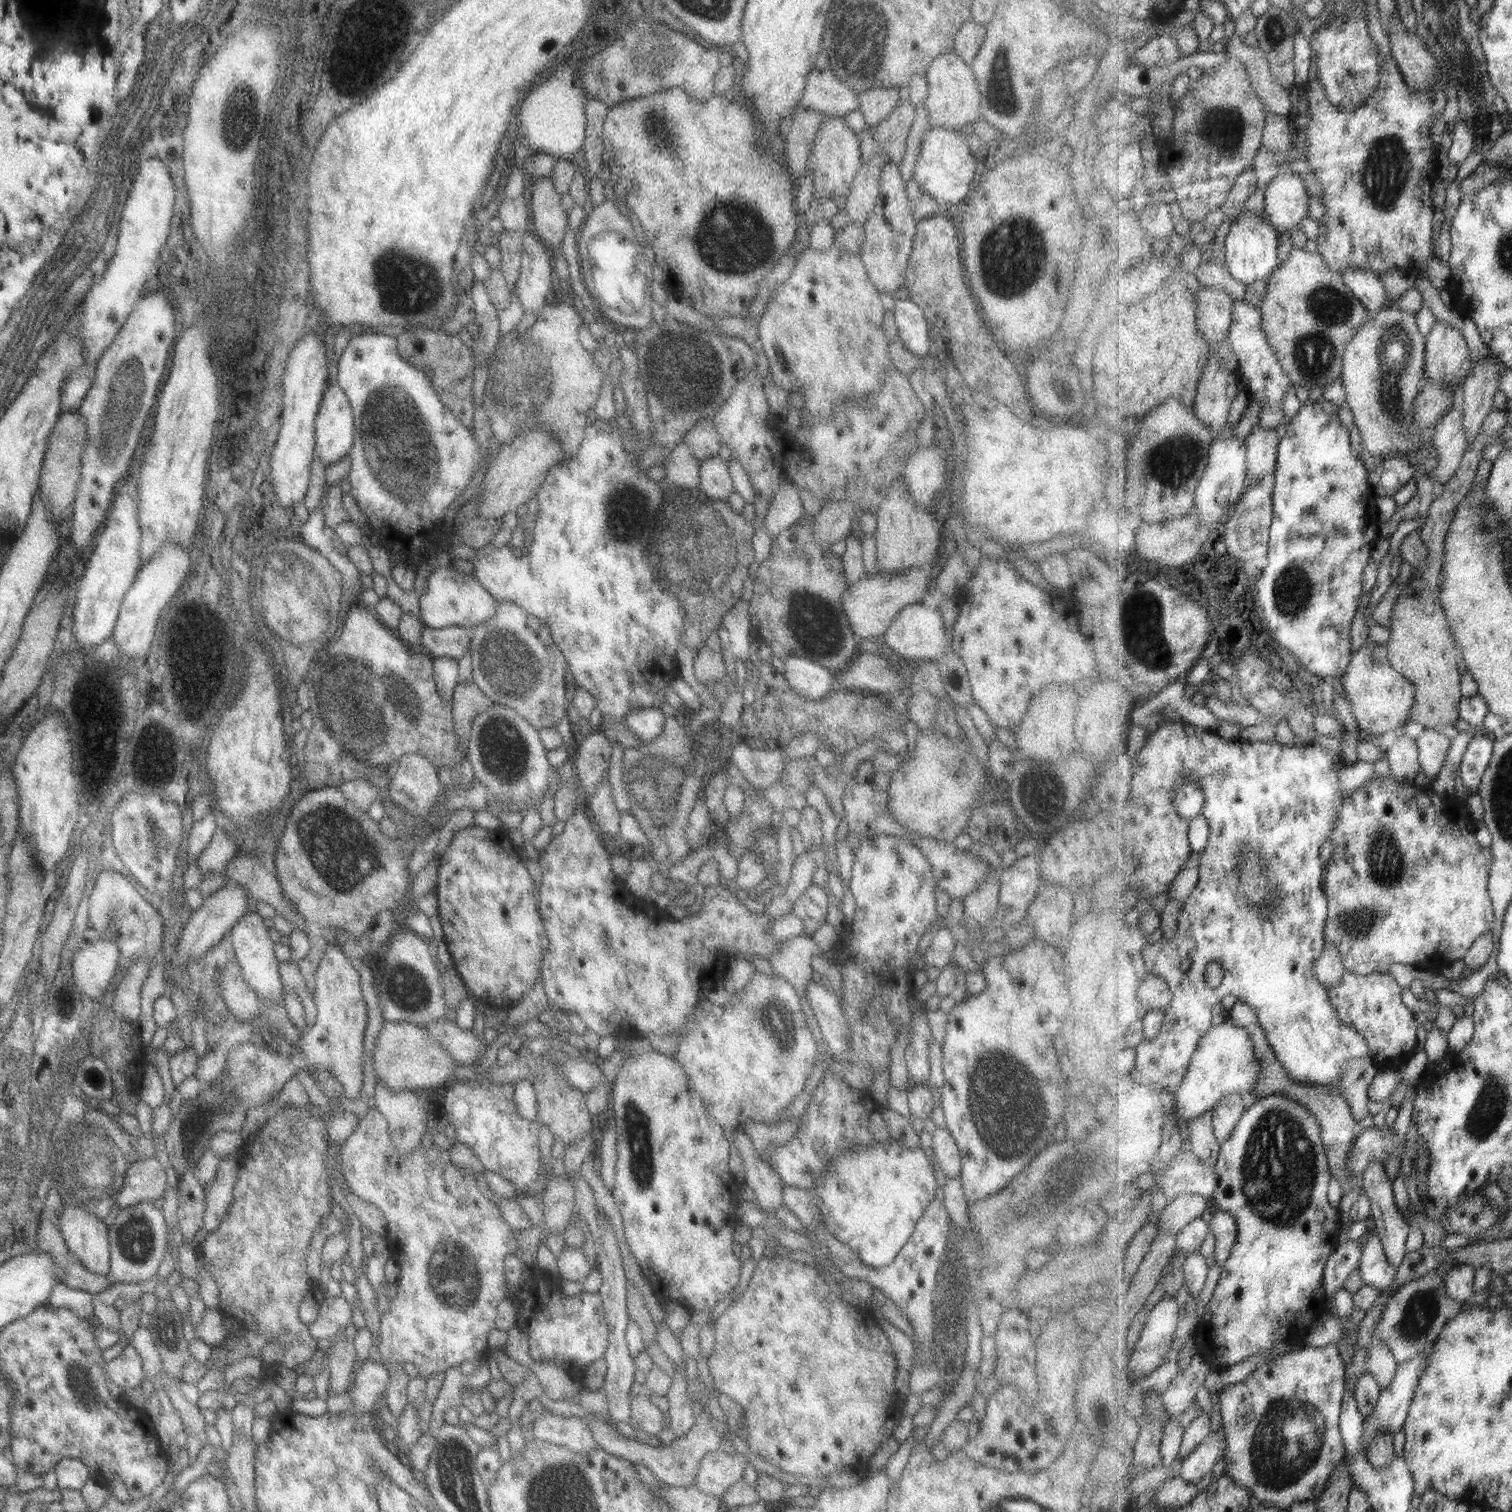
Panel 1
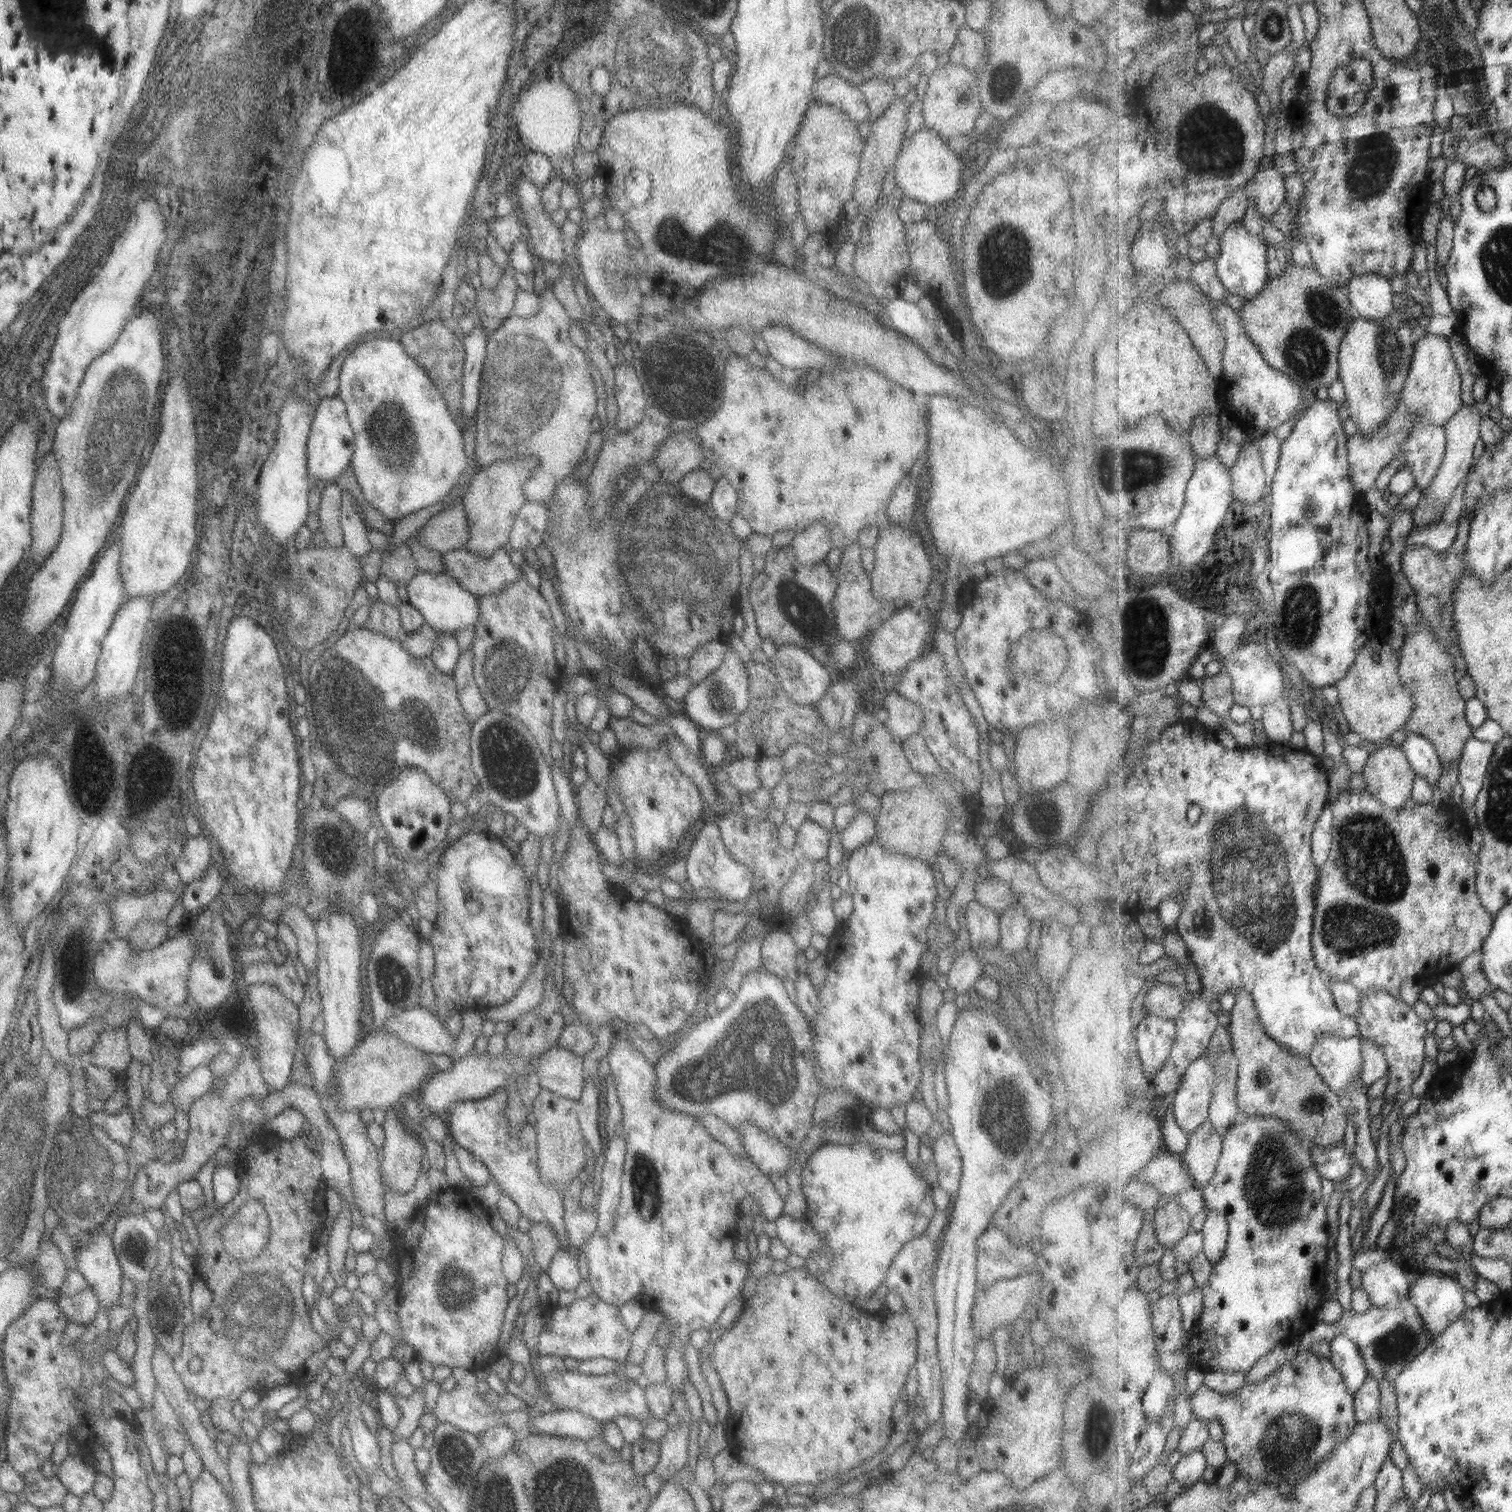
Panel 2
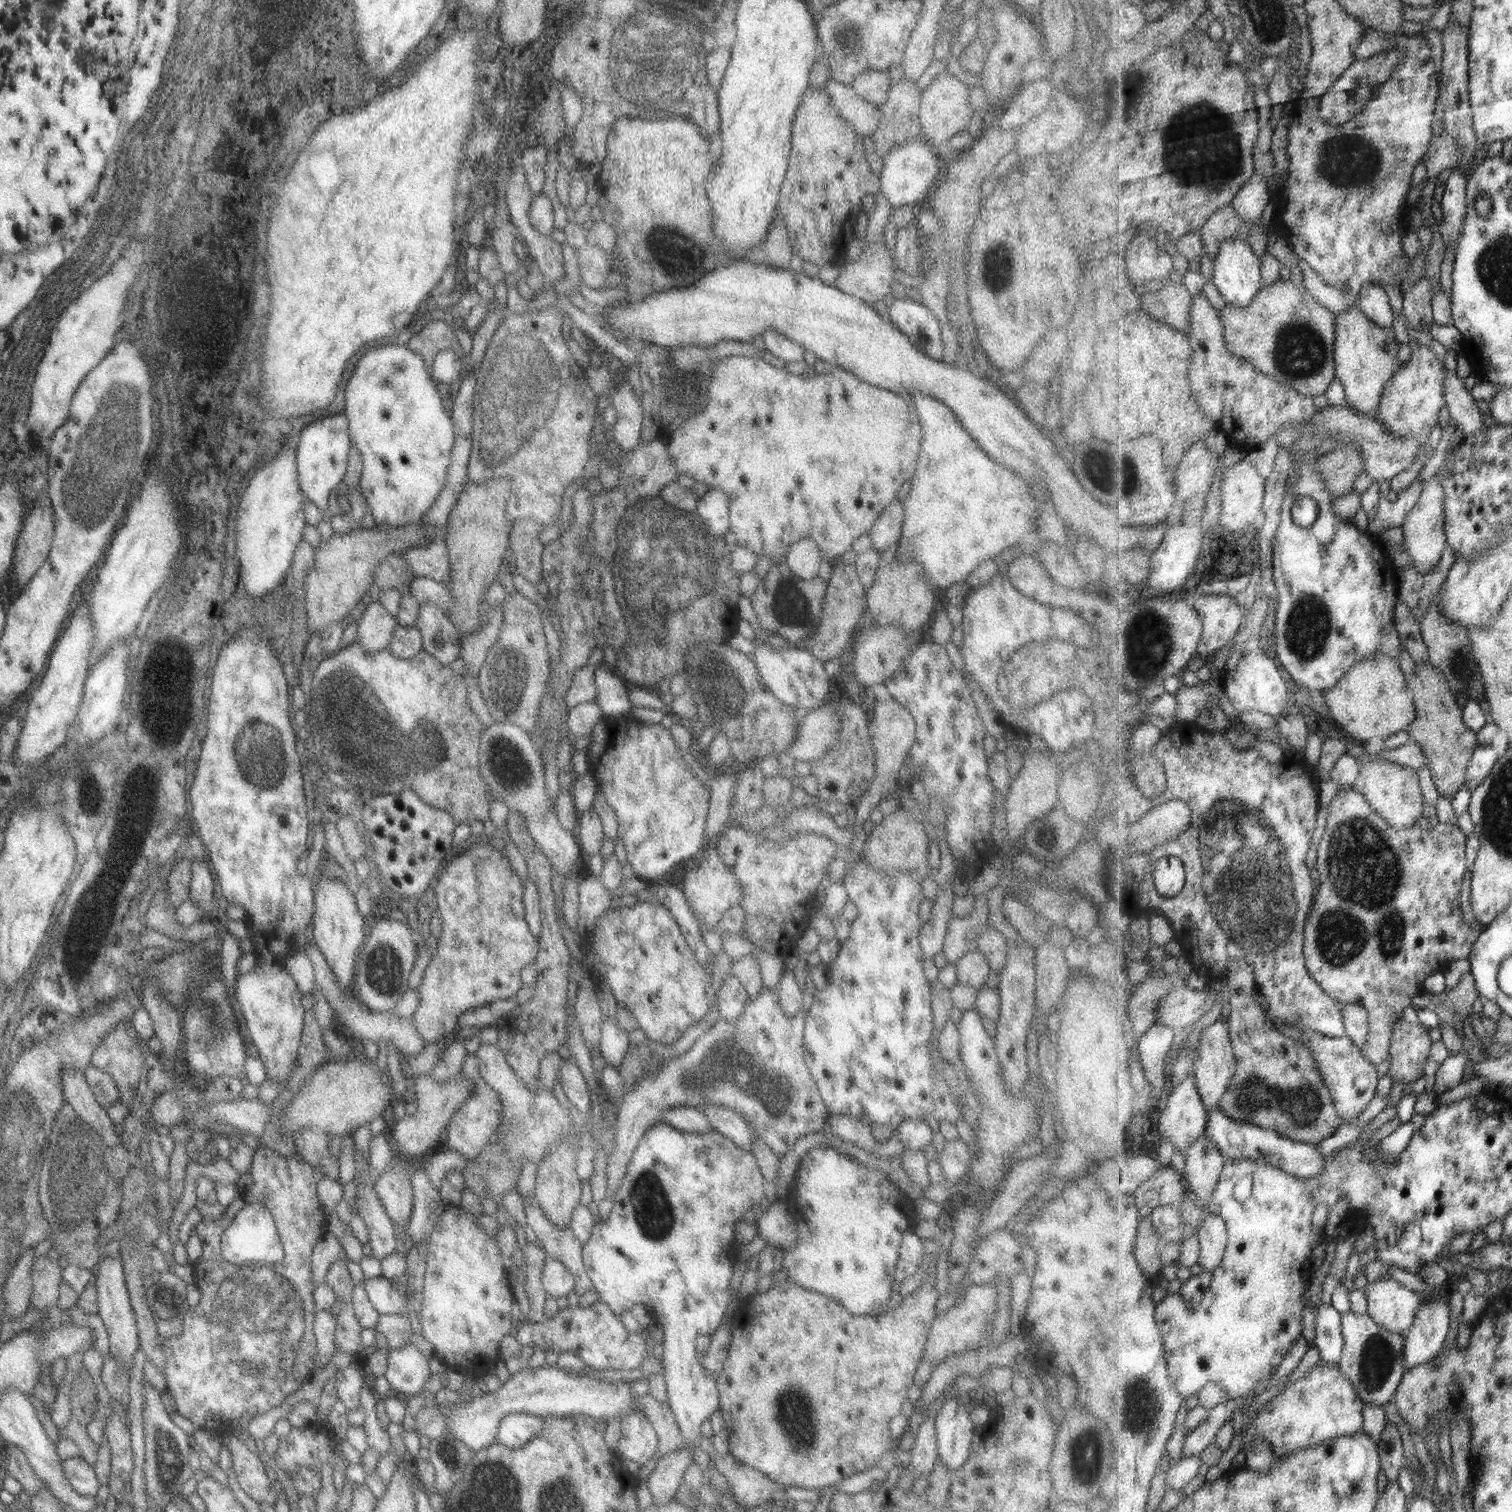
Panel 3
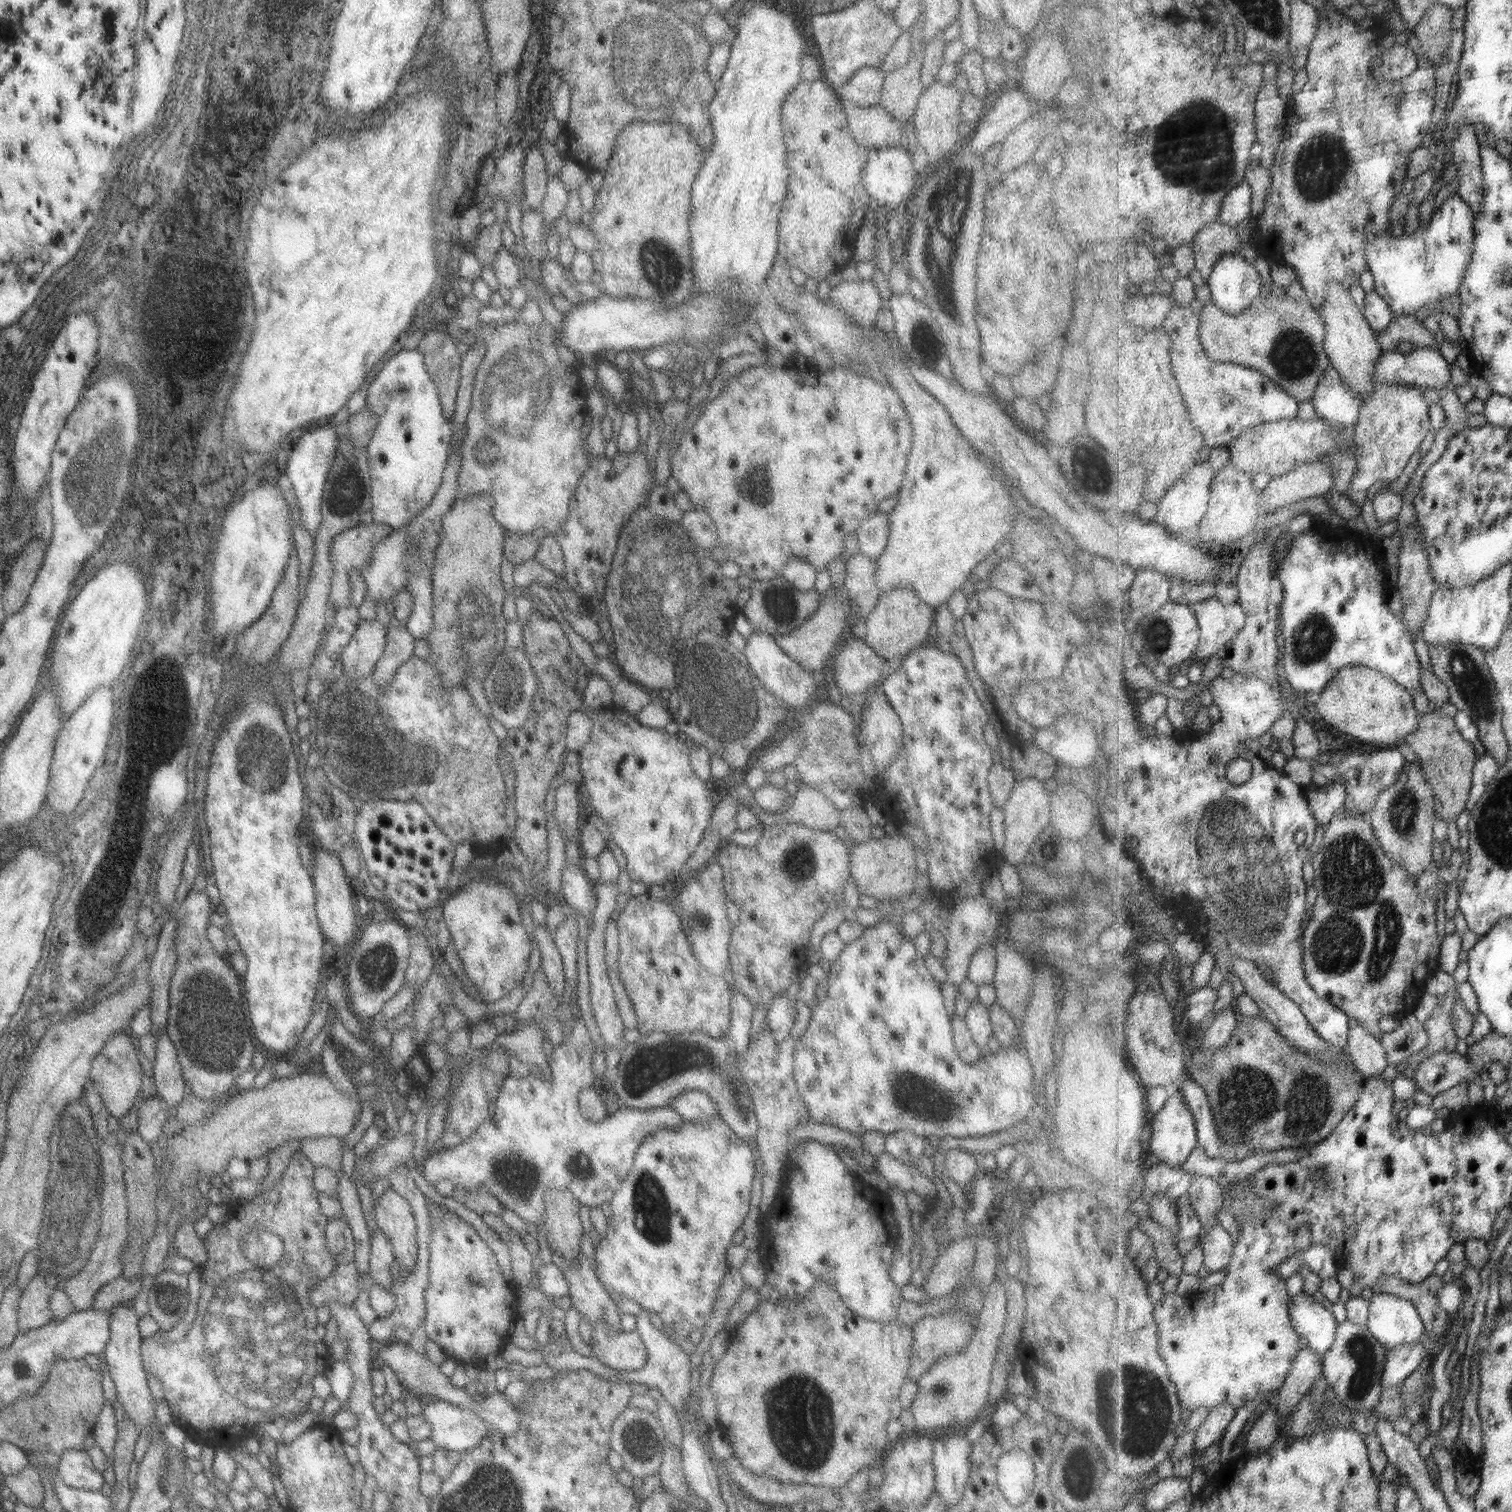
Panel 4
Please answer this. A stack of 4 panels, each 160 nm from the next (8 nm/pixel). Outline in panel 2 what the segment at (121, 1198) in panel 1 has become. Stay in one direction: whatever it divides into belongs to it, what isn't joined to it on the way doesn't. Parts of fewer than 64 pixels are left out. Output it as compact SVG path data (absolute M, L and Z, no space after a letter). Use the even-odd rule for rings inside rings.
M243 1049L241 1055L235 1058L236 1064L233 1071L225 1076L226 1080L220 1084L218 1090L209 1090L204 1096L197 1098L192 1102L190 1108L188 1108L188 1135L186 1142L183 1146L183 1153L181 1159L174 1159L170 1163L162 1164L157 1159L152 1159L137 1174L135 1175L134 1181L131 1183L130 1191L133 1202L140 1204L144 1210L148 1208L159 1209L162 1206L163 1201L170 1190L176 1188L176 1186L182 1181L194 1178L196 1172L201 1168L201 1165L211 1156L219 1147L224 1147L226 1139L227 1128L231 1127L231 1116L232 1106L237 1101L243 1101L247 1096L253 1096L255 1102L259 1102L268 1092L264 1085L263 1079L259 1074L259 1065L257 1065L257 1054L254 1056L251 1051Z

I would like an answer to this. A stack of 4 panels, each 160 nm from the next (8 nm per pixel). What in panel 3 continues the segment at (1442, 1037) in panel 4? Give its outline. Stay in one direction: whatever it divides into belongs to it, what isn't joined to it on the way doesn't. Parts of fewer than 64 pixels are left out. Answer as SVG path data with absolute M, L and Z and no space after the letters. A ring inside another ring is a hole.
M1472 971L1462 975L1456 987L1450 991L1446 990L1441 995L1431 993L1431 998L1427 996L1427 1006L1425 1009L1434 1010L1441 1019L1440 1026L1448 1024L1452 1028L1459 1030L1459 1022L1463 1024L1465 1018L1474 1013L1474 1002L1481 998L1476 987L1476 982Z

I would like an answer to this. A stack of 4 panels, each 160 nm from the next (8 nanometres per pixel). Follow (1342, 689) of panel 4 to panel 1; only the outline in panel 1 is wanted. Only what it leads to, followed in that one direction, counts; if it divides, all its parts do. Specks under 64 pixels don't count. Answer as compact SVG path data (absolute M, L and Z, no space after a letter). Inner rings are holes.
M1377 643L1369 654L1365 644L1351 660L1351 668L1343 676L1345 696L1352 706L1353 716L1360 730L1378 737L1385 732L1397 730L1409 721L1416 701L1417 688L1403 673L1391 664L1386 645Z

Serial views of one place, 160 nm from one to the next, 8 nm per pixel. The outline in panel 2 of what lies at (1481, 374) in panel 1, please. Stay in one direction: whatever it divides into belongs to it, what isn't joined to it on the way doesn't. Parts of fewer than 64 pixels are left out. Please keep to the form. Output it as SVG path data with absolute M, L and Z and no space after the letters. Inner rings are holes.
M1464 405L1461 411L1445 425L1447 430L1446 453L1443 457L1443 462L1433 479L1433 482L1425 489L1424 494L1430 502L1438 504L1436 510L1436 520L1439 521L1444 517L1446 508L1449 506L1451 499L1454 497L1454 492L1464 483L1468 474L1472 471L1473 454L1477 448L1477 442L1481 439L1481 420L1483 414L1477 409L1471 409Z

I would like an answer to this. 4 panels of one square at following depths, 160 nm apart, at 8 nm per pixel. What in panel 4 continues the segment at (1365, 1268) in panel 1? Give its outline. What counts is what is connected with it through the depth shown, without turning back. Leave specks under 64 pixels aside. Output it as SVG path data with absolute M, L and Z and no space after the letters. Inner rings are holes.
M1385 1293L1370 1298L1367 1328L1388 1349L1417 1344L1426 1334L1426 1326L1413 1302Z

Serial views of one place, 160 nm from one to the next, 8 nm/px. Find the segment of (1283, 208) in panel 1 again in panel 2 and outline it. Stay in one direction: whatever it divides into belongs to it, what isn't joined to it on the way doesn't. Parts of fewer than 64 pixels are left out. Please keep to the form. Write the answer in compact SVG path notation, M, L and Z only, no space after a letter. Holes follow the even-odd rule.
M1274 166L1270 169L1260 169L1254 178L1247 184L1248 196L1255 204L1256 210L1268 220L1285 204L1286 188L1283 173Z

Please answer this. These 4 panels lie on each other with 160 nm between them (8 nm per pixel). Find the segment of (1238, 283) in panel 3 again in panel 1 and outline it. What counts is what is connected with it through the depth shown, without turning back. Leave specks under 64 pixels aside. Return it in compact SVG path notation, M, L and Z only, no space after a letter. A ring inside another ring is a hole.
M1263 212L1261 216L1240 213L1232 222L1230 230L1224 240L1225 265L1233 278L1237 278L1240 285L1251 286L1255 282L1265 280L1274 274L1282 262L1278 255L1281 231L1278 230Z

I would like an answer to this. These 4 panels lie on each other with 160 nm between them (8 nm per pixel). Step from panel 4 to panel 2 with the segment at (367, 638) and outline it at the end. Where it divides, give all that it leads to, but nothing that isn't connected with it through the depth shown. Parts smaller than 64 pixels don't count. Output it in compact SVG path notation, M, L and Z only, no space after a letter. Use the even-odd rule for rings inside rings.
M377 600L369 604L364 627L375 634L380 634L383 637L386 636L391 640L399 641L405 635L405 632L400 627L396 607L383 604Z

